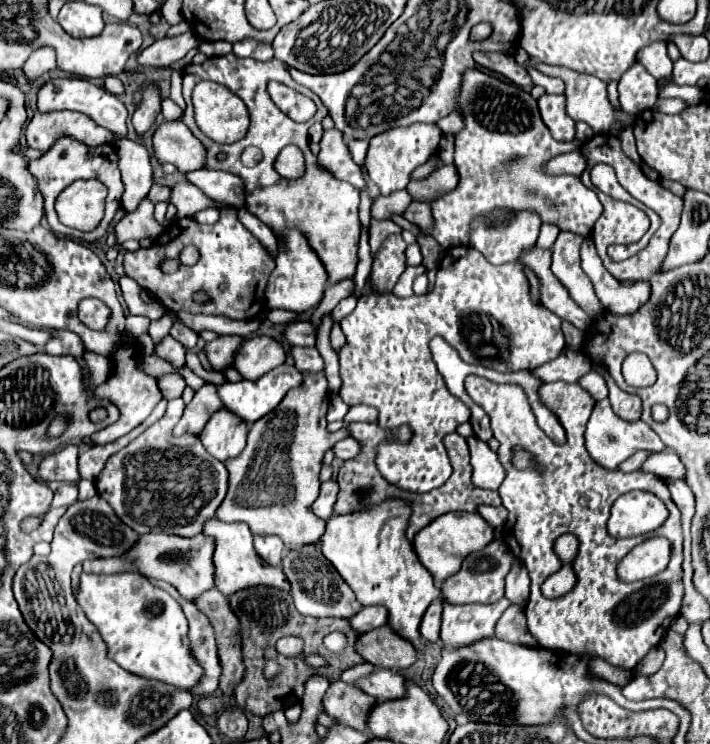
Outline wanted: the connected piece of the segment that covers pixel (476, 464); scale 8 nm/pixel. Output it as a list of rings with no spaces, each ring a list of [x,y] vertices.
[[[468,438],[466,440],[470,446],[470,456],[472,456],[472,482],[478,488],[486,488],[486,490],[498,490],[502,480],[504,480],[504,468],[498,462],[496,454],[488,448],[486,442],[478,440],[478,438]]]

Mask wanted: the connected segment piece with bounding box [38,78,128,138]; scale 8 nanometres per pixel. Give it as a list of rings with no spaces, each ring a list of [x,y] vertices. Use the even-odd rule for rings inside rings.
[[[56,78],[56,80],[46,82],[42,86],[40,94],[38,94],[38,110],[40,112],[50,112],[50,110],[76,110],[76,112],[82,112],[82,114],[90,116],[96,124],[104,126],[106,130],[110,130],[114,134],[120,134],[122,138],[126,136],[128,110],[124,106],[124,102],[118,96],[106,92],[104,88],[94,86],[88,80],[80,80],[80,78]]]

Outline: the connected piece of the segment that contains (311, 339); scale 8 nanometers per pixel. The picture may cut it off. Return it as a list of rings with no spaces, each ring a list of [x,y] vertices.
[[[298,320],[286,328],[286,340],[292,346],[316,346],[318,334],[316,334],[316,328],[312,322]]]

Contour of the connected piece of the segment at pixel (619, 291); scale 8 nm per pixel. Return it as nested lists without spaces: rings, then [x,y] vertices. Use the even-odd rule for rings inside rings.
[[[590,238],[584,240],[582,248],[582,262],[580,262],[584,274],[590,278],[594,286],[594,294],[602,302],[602,306],[610,312],[624,314],[630,310],[636,310],[650,295],[650,283],[648,281],[637,281],[630,286],[620,284],[614,280],[606,268],[602,268],[600,256],[594,250],[594,242]]]

